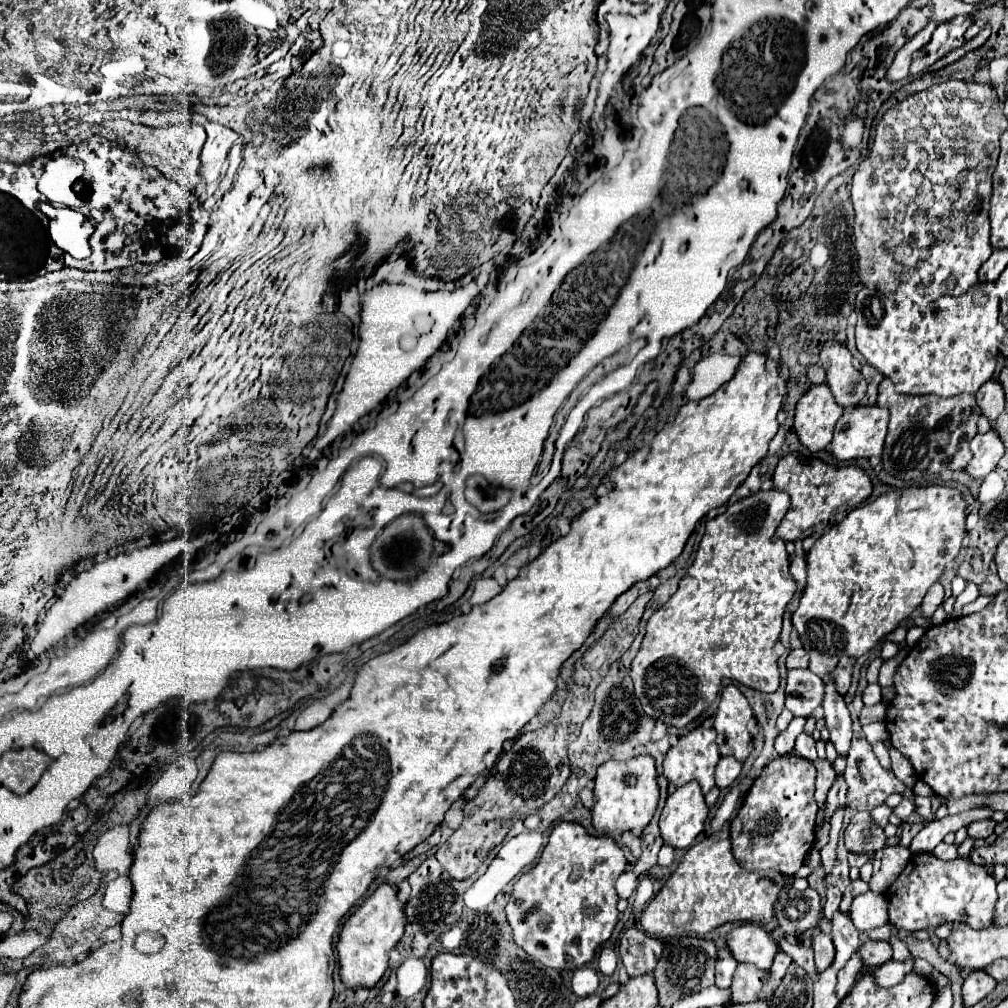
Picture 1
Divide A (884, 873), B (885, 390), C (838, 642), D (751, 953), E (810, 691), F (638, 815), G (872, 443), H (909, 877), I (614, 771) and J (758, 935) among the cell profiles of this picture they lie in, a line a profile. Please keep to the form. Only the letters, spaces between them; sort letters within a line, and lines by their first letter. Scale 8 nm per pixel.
A
B
C
D J
E
F I
G
H

